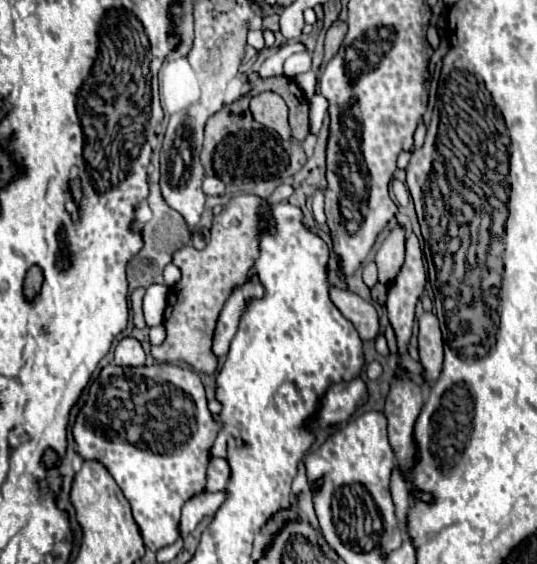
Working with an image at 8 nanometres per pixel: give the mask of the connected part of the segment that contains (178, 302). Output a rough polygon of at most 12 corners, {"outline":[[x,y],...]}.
{"outline":[[232,197],[202,251],[172,255],[166,339],[150,351],[214,373],[212,333],[258,257],[260,203]]}

